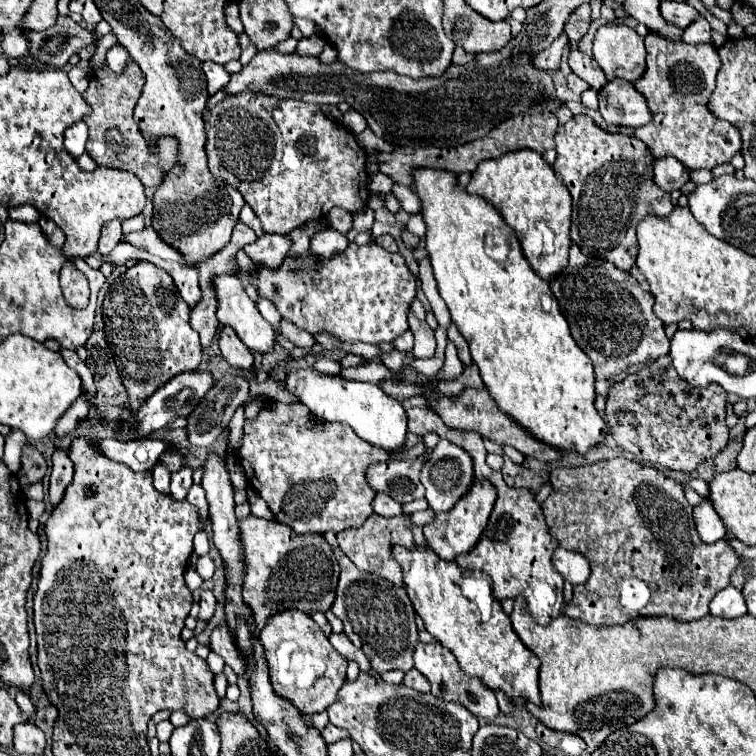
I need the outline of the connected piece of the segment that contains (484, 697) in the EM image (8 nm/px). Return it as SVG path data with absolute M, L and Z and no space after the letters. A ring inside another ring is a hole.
M418 642L416 644L416 652L414 652L414 668L426 676L426 680L432 686L432 694L438 698L444 698L448 702L458 702L464 704L474 716L482 716L486 720L494 720L498 716L498 704L496 704L496 696L490 688L486 688L478 678L472 676L464 676L464 672L458 666L458 660L454 658L454 654L444 648L442 644L424 644Z

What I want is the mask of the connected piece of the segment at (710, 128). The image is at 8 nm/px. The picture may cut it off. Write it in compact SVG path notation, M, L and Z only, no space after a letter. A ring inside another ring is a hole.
M648 32L644 42L648 52L648 68L644 76L634 82L634 86L646 98L652 112L652 122L638 130L634 128L634 136L648 146L654 158L674 156L688 170L712 170L718 164L730 162L730 158L742 148L740 132L730 122L716 118L708 110L708 100L714 92L716 72L720 68L716 48L712 44L664 40L664 36L656 36L656 32Z

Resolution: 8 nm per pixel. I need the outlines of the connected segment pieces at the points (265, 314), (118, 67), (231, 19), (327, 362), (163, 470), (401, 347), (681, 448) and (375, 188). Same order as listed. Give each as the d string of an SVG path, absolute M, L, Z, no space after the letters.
M258 296L256 308L258 308L258 312L262 314L262 318L264 318L266 322L270 322L274 328L278 328L278 322L280 322L282 316L280 316L280 312L276 312L276 306L274 306L272 302L264 300L264 296Z
M120 44L112 46L112 48L106 52L106 64L108 64L108 68L114 70L116 74L120 74L120 72L124 70L126 60L128 60L128 52L126 52Z
M236 2L232 4L232 8L226 10L226 22L230 24L230 28L232 28L236 34L240 34L240 32L244 30L244 26L242 26L242 22L240 22L240 16L238 16L238 4L236 4Z
M318 358L312 366L316 372L320 374L328 374L328 376L336 376L340 372L340 364L336 360L330 360L330 358Z
M156 462L152 466L152 476L154 476L154 488L162 494L168 494L170 488L170 470L164 466L164 462Z
M408 329L404 334L399 336L393 343L396 350L400 352L410 352L414 346L413 334Z
M660 356L650 364L650 368L644 368L638 374L632 374L612 386L606 402L606 422L618 446L640 462L660 464L682 472L694 472L704 460L716 456L728 444L726 402L728 394L724 392L724 388L716 384L710 384L708 388L694 388L678 378L676 370L672 368L670 356Z
M378 172L369 177L369 190L371 193L388 193L391 192L391 188L394 182L382 172Z

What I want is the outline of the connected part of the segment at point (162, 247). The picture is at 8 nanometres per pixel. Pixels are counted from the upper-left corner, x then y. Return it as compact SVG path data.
M146 226L146 228L142 228L140 232L124 234L122 240L128 242L128 244L132 244L132 246L136 246L136 248L142 248L142 250L154 254L154 256L160 256L160 258L166 258L166 260L176 260L176 262L184 264L180 252L176 252L172 246L164 244L164 242L160 240L160 236L152 230L152 226Z

